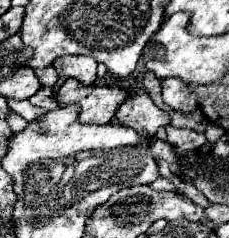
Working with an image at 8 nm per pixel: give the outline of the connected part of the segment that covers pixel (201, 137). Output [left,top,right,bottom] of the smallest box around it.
[167,125,207,153]

